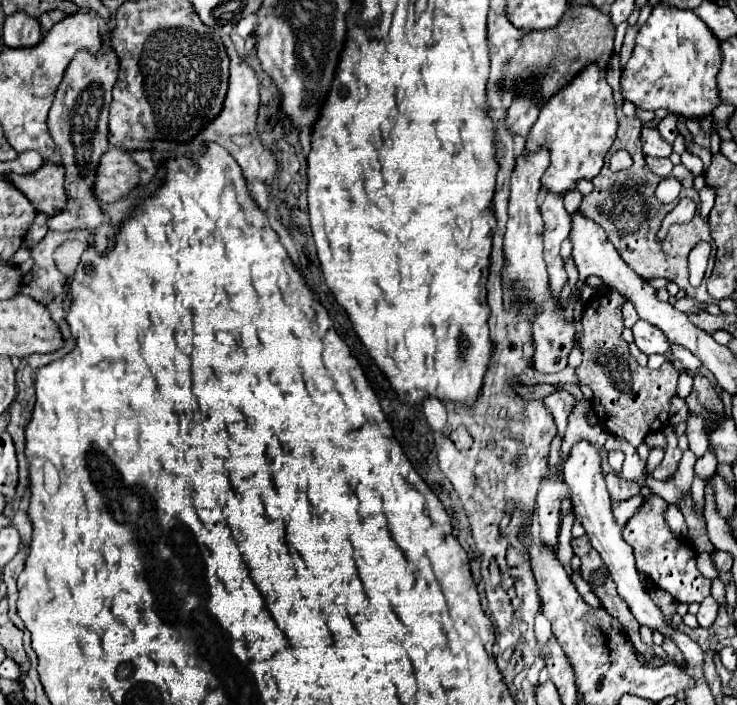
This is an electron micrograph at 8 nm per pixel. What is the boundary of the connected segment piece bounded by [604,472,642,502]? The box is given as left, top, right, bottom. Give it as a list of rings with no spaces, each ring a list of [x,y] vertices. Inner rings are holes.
[[[606,474],[604,476],[606,478],[606,484],[608,484],[608,492],[610,492],[610,496],[612,496],[612,500],[628,500],[630,496],[636,496],[638,492],[640,492],[640,488],[642,488],[642,484],[638,484],[638,482],[628,482],[628,480],[622,480],[620,476],[616,476],[616,474]]]

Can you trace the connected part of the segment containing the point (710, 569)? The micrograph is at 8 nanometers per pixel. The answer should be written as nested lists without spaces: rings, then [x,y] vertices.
[[[707,552],[698,553],[696,556],[697,567],[701,574],[709,579],[714,579],[719,576],[718,570],[714,567],[711,555]]]

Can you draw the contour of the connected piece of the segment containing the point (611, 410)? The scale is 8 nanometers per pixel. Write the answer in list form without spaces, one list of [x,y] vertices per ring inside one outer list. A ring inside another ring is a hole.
[[[606,288],[602,292],[596,292],[590,300],[584,304],[584,316],[582,316],[582,364],[576,368],[576,374],[580,376],[580,384],[586,384],[592,388],[592,408],[596,410],[602,426],[618,438],[626,438],[634,448],[644,442],[644,436],[652,430],[662,430],[668,424],[668,412],[670,412],[670,400],[676,394],[676,382],[678,382],[678,370],[672,366],[672,362],[664,362],[658,370],[642,368],[636,364],[636,360],[628,354],[628,344],[622,338],[622,304],[624,296],[616,292],[614,288]]]

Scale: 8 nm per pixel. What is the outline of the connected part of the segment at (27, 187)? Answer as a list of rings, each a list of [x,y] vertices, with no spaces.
[[[46,162],[36,174],[12,176],[16,188],[20,188],[38,212],[54,216],[66,204],[64,192],[64,168],[60,164]]]

